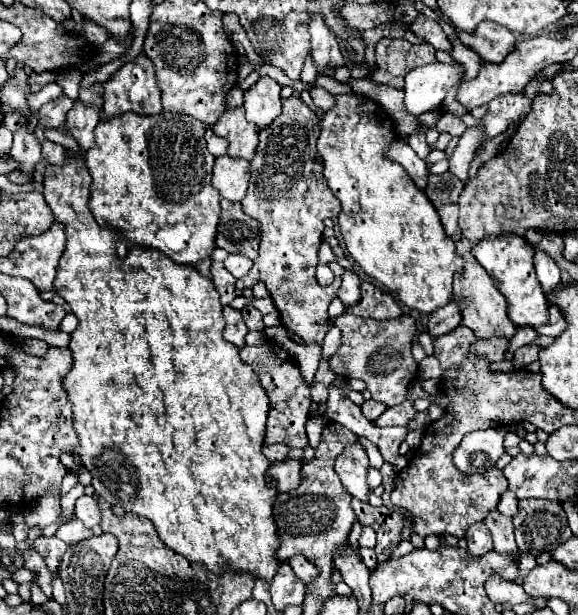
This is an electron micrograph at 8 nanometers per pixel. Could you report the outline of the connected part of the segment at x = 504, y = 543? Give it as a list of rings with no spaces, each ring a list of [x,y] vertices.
[[[493,509],[483,519],[483,523],[487,525],[487,529],[493,535],[493,547],[495,547],[497,553],[509,553],[513,557],[519,557],[517,543],[515,543],[515,537],[513,537],[513,523],[511,523],[509,517],[505,517],[497,509]]]

